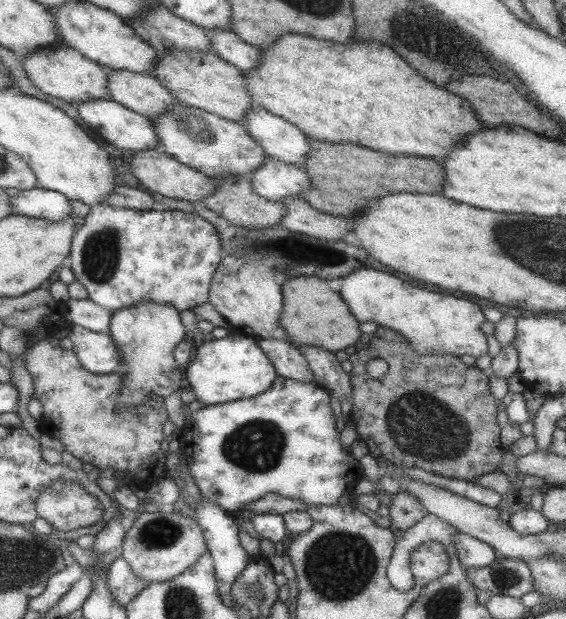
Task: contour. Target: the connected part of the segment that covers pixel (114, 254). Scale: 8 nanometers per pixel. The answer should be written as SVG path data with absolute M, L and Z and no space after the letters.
M102 202L90 206L84 220L74 234L69 258L76 280L85 286L91 301L112 312L144 301L170 305L180 312L209 299L212 277L224 252L220 234L205 218L183 210L136 210Z

